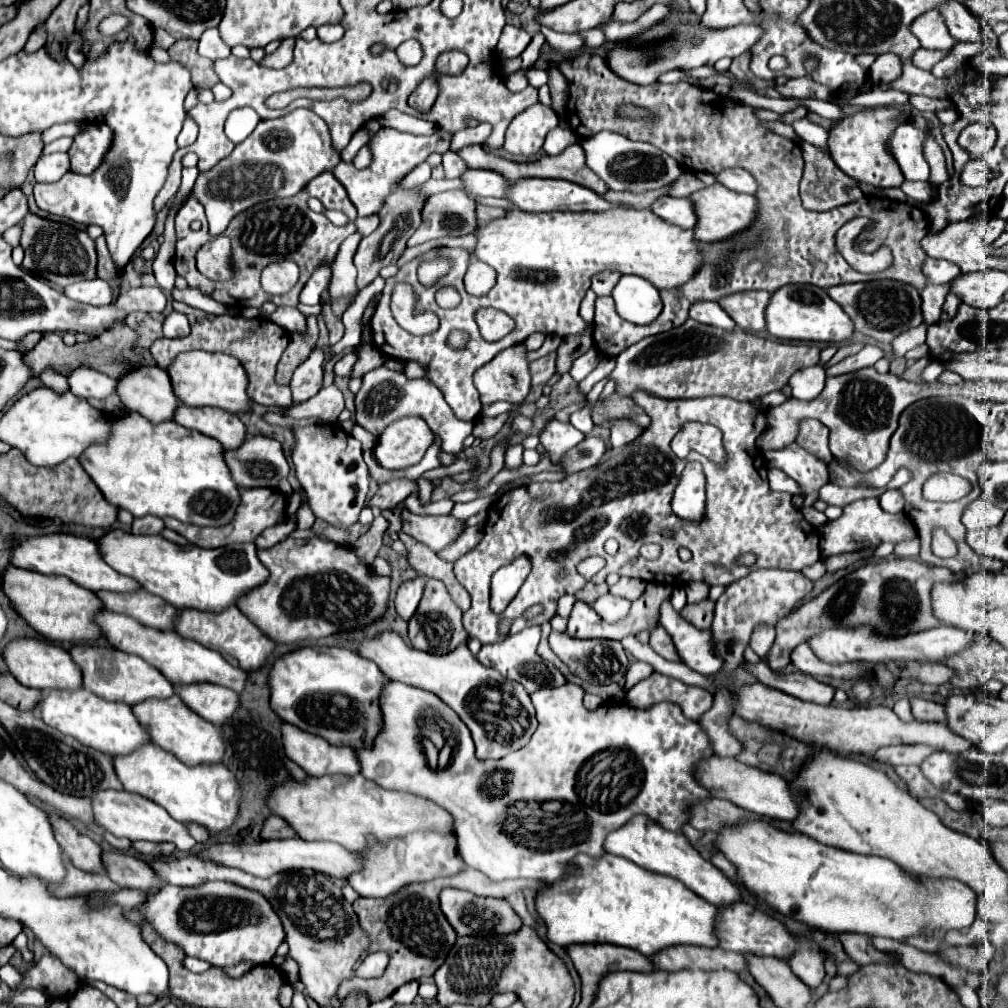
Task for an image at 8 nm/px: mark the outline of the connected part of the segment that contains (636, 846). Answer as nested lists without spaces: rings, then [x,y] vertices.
[[[635,816],[631,824],[625,824],[623,828],[611,832],[611,836],[607,836],[607,852],[627,858],[649,872],[671,876],[683,882],[691,892],[695,892],[713,906],[737,904],[743,900],[739,888],[731,884],[727,876],[719,868],[715,868],[709,860],[703,860],[701,854],[689,844],[689,840],[683,834],[667,832],[659,824],[651,822],[647,816]]]

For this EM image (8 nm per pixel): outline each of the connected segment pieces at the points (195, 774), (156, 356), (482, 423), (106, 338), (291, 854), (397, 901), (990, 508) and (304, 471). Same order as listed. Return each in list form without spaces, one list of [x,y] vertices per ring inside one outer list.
[[[147,744],[145,748],[139,748],[127,756],[113,758],[113,764],[127,792],[151,798],[183,824],[199,824],[211,834],[221,834],[229,830],[239,818],[243,788],[235,780],[235,774],[223,764],[187,766],[171,752],[165,752],[155,744]]]
[[[173,302],[173,308],[187,314],[191,322],[191,334],[185,338],[161,338],[155,341],[149,352],[153,360],[157,362],[159,368],[167,370],[171,362],[175,360],[177,354],[189,352],[189,350],[205,350],[205,352],[223,352],[235,356],[243,368],[249,374],[249,396],[253,402],[263,404],[263,406],[279,406],[279,408],[289,408],[293,404],[293,394],[289,386],[281,386],[275,382],[275,370],[279,364],[279,358],[283,350],[289,344],[289,334],[281,326],[273,324],[267,318],[253,318],[253,320],[243,320],[241,316],[213,316],[203,310],[191,308],[183,302]]]
[[[513,404],[513,408],[511,408],[509,412],[505,412],[501,414],[501,416],[495,416],[495,418],[479,418],[477,424],[475,424],[473,436],[475,436],[475,438],[481,438],[481,440],[487,440],[487,438],[495,436],[495,434],[503,428],[503,424],[509,420],[509,416],[511,416],[513,412],[517,412],[521,406],[523,406],[523,404]]]
[[[125,322],[115,324],[115,328],[109,328],[107,332],[103,332],[103,336],[95,336],[87,342],[77,342],[73,346],[63,344],[61,334],[45,332],[43,338],[39,340],[39,344],[23,356],[23,364],[27,364],[33,378],[39,378],[47,368],[53,368],[55,372],[59,372],[63,376],[69,376],[69,372],[73,372],[75,368],[89,366],[89,368],[93,368],[97,372],[103,372],[103,374],[107,374],[115,380],[121,380],[131,370],[145,366],[145,358],[135,350],[137,340],[139,340],[139,334],[133,328],[129,328]]]
[[[287,838],[287,840],[263,840],[253,844],[217,844],[209,846],[207,850],[197,854],[199,858],[209,858],[215,862],[221,862],[225,866],[241,868],[253,876],[267,878],[281,870],[293,870],[293,868],[311,868],[325,872],[327,876],[335,880],[347,880],[351,872],[357,872],[363,866],[363,856],[357,852],[349,852],[343,846],[335,842],[307,842],[301,838]]]
[[[439,878],[427,884],[409,884],[387,898],[357,898],[353,908],[359,914],[361,928],[365,928],[367,934],[371,934],[369,950],[385,950],[391,960],[381,978],[343,980],[337,988],[337,998],[345,998],[353,988],[361,988],[369,992],[369,998],[373,1002],[377,1002],[381,998],[391,996],[399,986],[411,980],[417,980],[421,976],[433,976],[457,940],[455,930],[451,928],[451,924],[439,908],[439,890],[443,886],[457,886],[455,882],[457,878]]]
[[[977,498],[967,506],[963,514],[963,522],[967,522],[967,528],[991,528],[991,526],[999,526],[1003,516],[1005,516],[1003,510],[995,508],[991,502]]]
[[[331,424],[297,426],[293,428],[293,436],[295,448],[291,460],[313,514],[337,528],[355,524],[365,504],[371,480],[367,464],[361,456],[361,444],[347,432],[335,432],[335,426]]]

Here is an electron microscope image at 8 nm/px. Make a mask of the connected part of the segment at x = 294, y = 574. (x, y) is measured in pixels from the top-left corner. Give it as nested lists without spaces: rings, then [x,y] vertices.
[[[285,538],[269,550],[259,550],[259,560],[269,570],[269,580],[263,586],[257,586],[253,592],[247,592],[239,600],[239,608],[255,622],[263,634],[267,634],[277,644],[295,644],[303,640],[319,640],[337,632],[365,628],[381,620],[387,612],[387,600],[391,590],[391,578],[379,576],[359,560],[351,546],[341,546],[335,542],[325,542],[319,538],[297,540]]]

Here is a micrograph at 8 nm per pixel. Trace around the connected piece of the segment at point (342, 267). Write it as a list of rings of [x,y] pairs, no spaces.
[[[355,232],[339,248],[335,262],[331,264],[331,270],[333,270],[333,280],[331,280],[331,288],[329,288],[331,300],[337,300],[341,296],[353,296],[357,292],[357,288],[355,288],[357,270],[353,266],[353,254],[355,254],[359,242],[361,242],[361,236]]]

